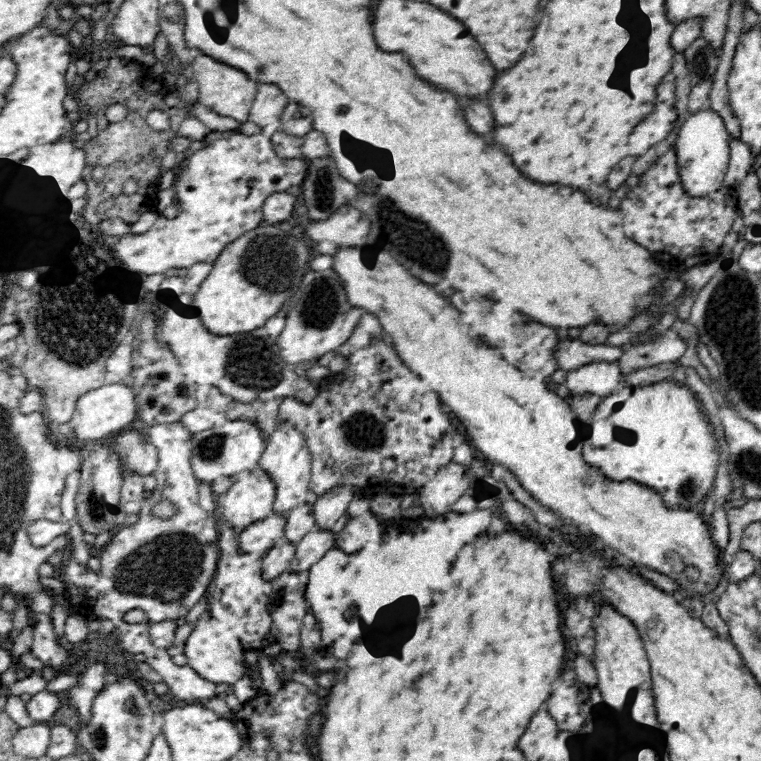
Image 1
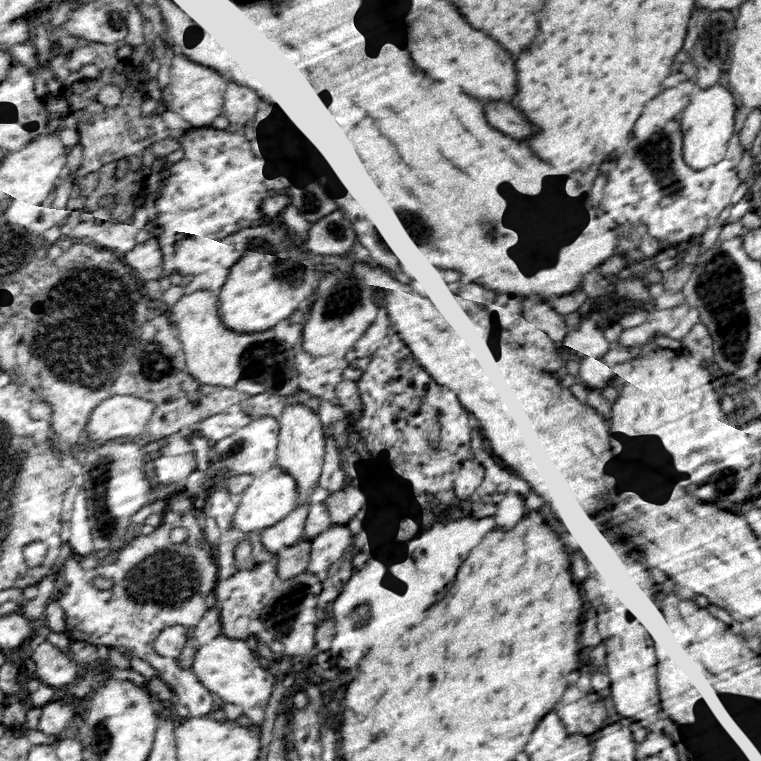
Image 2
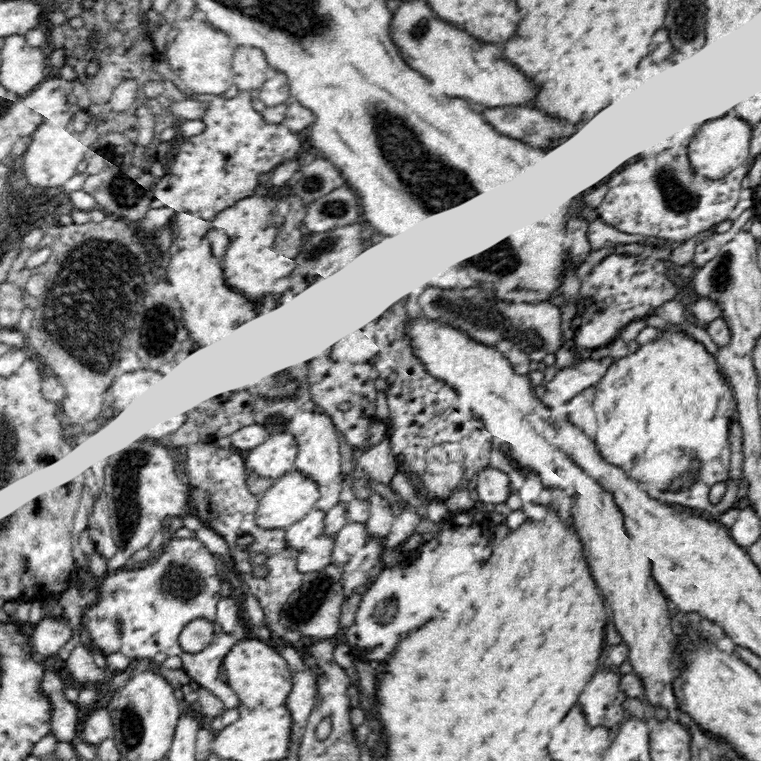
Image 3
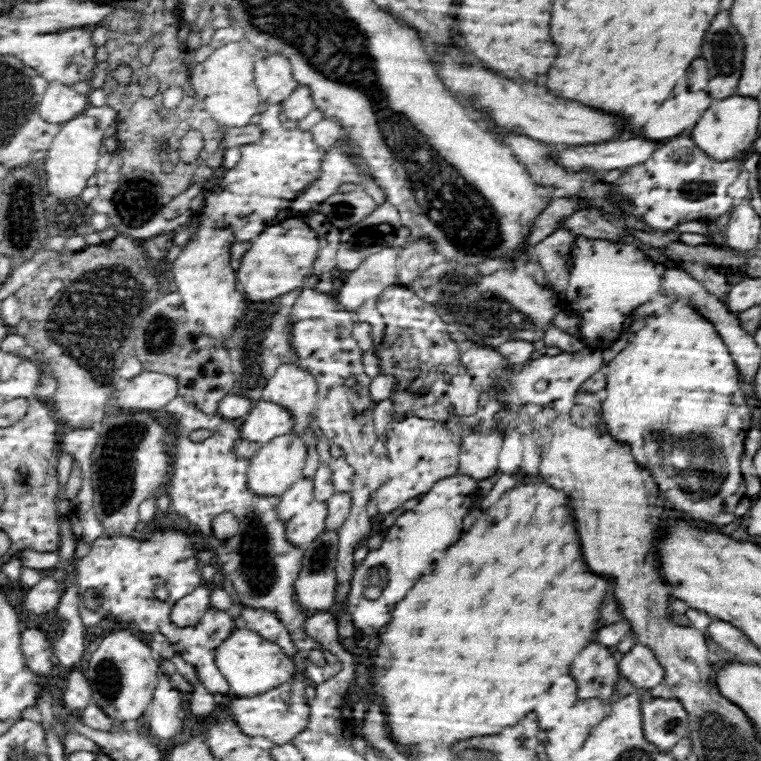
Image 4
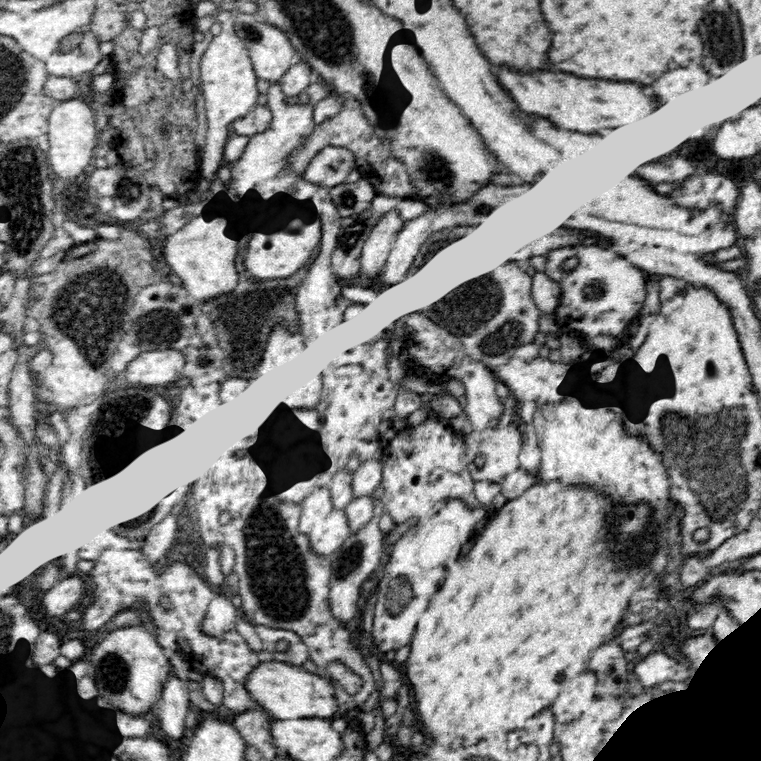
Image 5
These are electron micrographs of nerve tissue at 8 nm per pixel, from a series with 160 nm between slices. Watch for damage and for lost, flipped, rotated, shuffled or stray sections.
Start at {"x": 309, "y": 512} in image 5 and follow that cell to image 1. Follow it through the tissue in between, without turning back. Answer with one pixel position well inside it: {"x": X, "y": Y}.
{"x": 257, "y": 539}

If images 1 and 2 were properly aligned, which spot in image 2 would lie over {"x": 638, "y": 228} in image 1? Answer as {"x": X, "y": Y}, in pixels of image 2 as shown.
{"x": 630, "y": 218}

